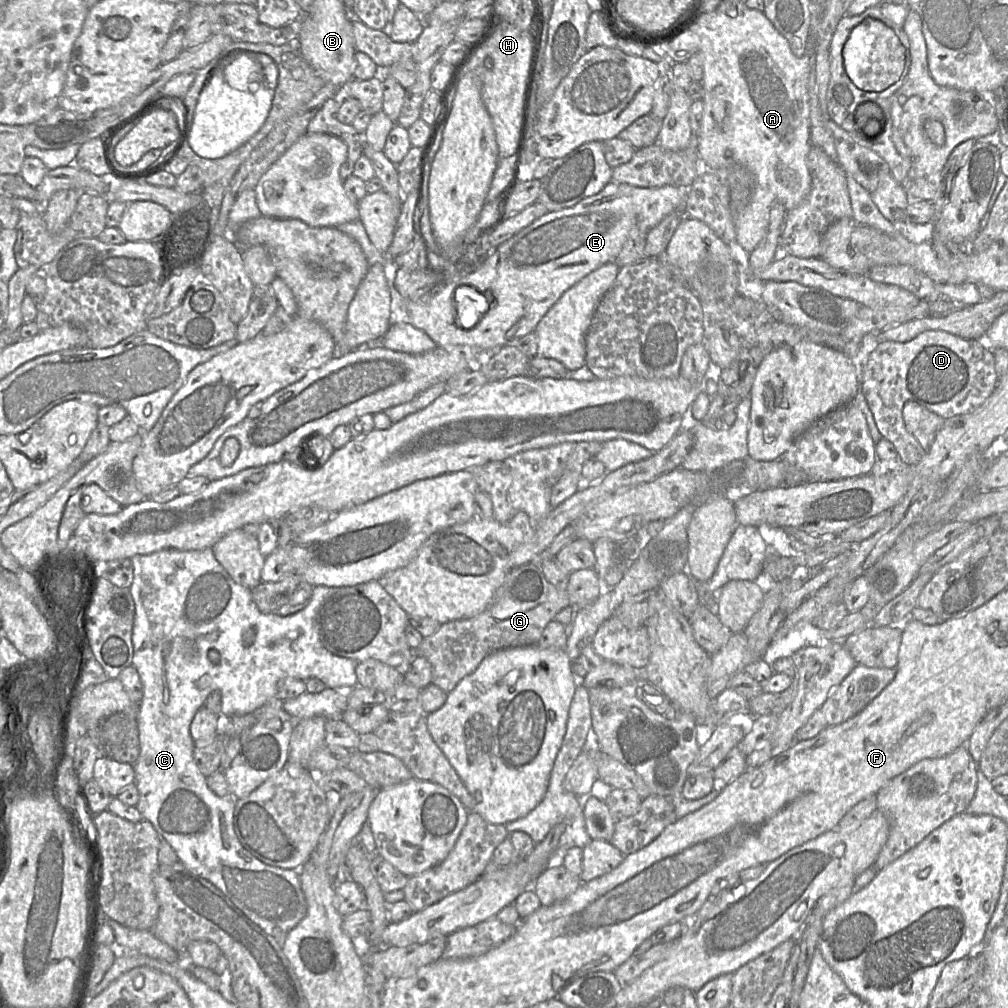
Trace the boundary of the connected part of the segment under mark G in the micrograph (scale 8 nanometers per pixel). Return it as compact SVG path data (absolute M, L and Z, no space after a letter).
M539 559L531 561L508 572L486 610L471 618L441 624L434 634L423 638L414 654L425 657L431 664L431 683L449 693L465 676L474 672L490 653L504 648L537 645L546 625L565 607L571 607L567 591L556 588L546 579Z

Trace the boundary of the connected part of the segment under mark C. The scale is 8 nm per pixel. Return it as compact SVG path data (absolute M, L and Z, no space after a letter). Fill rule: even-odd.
M212 547L190 551L164 549L147 555L138 554L131 558L131 563L133 566L133 581L129 590L135 604L135 617L132 631L132 643L134 649L132 666L137 670L143 686L143 697L138 704L137 713L140 754L133 765L135 771L134 785L137 787L140 795L136 809L143 817L143 820L150 822L161 838L172 847L179 861L189 871L214 884L251 921L258 925L265 933L275 938L279 943L279 940L285 940L286 935L301 922L307 913L307 903L300 885L299 869L292 870L269 866L244 849L234 831L234 810L236 799L234 797L218 797L208 787L206 777L201 774L193 759L194 741L190 734L190 725L196 712L204 705L207 697L213 691L219 690L221 692L221 712L225 717L231 718L237 715L253 713L270 699L277 697L278 682L286 677L293 677L302 681L306 681L309 678L317 678L326 686L326 689L324 688L320 693L312 694L305 692L297 698L284 700L282 702L283 710L294 720L302 720L316 716L324 717L326 720L340 718L342 712L347 708L345 703L345 691L354 688L358 682L355 671L357 662L329 652L322 645L316 629L316 618L320 607L338 590L339 587L323 585L315 586L313 587L310 601L302 610L287 616L280 616L264 613L259 610L252 598L251 590L236 583L232 579L228 572L215 558Z

